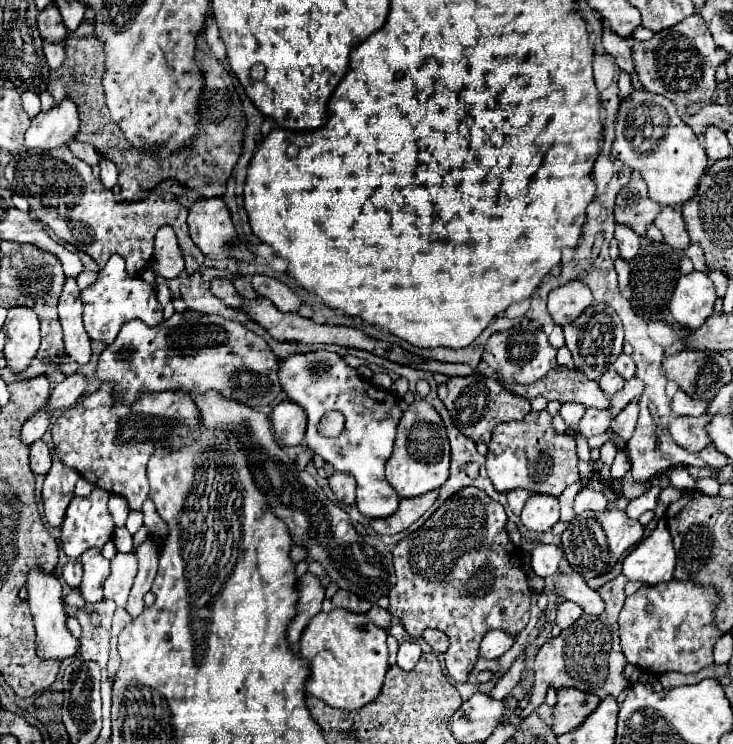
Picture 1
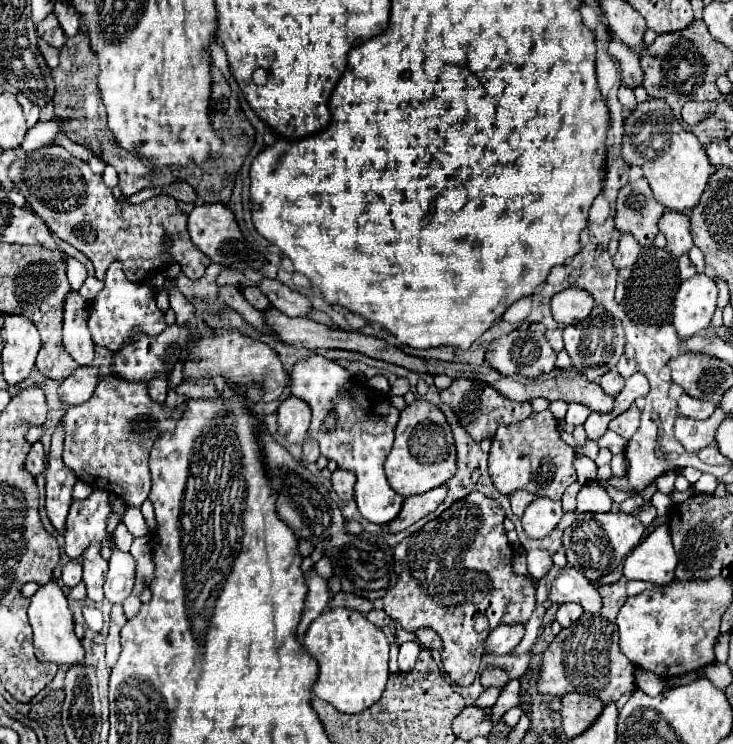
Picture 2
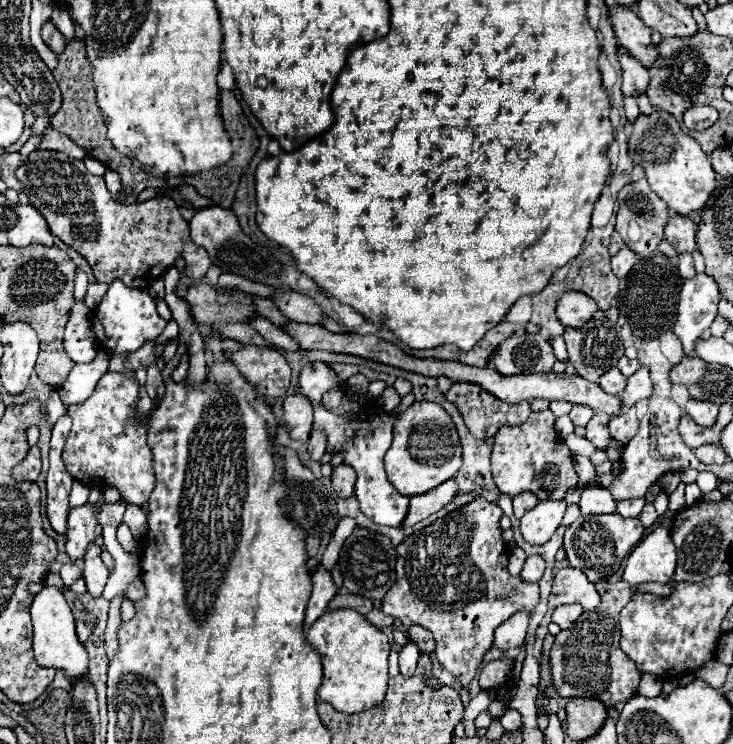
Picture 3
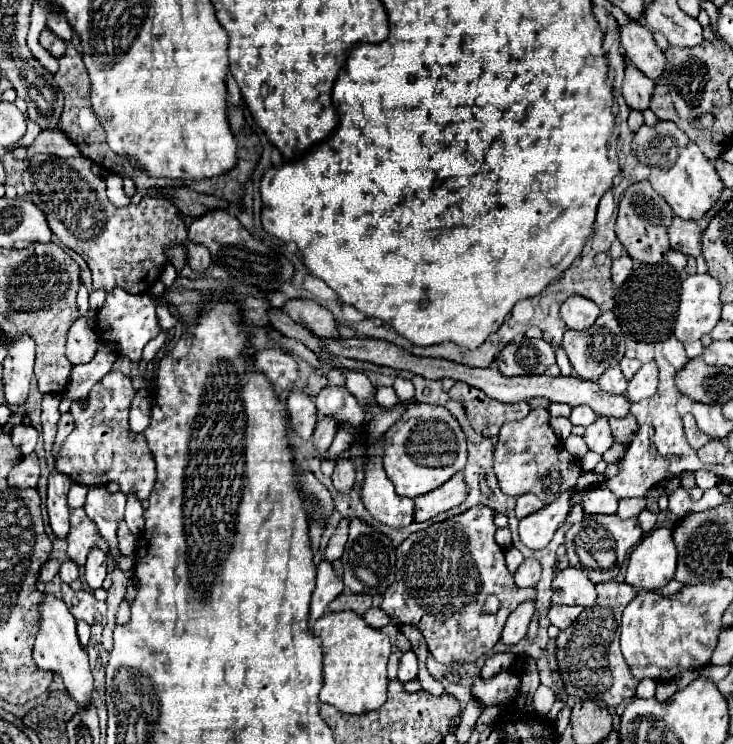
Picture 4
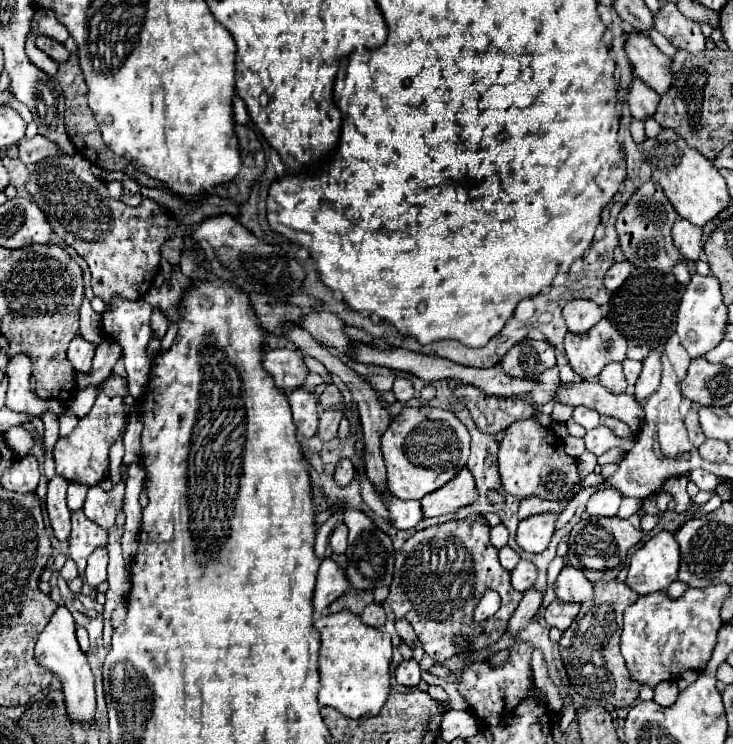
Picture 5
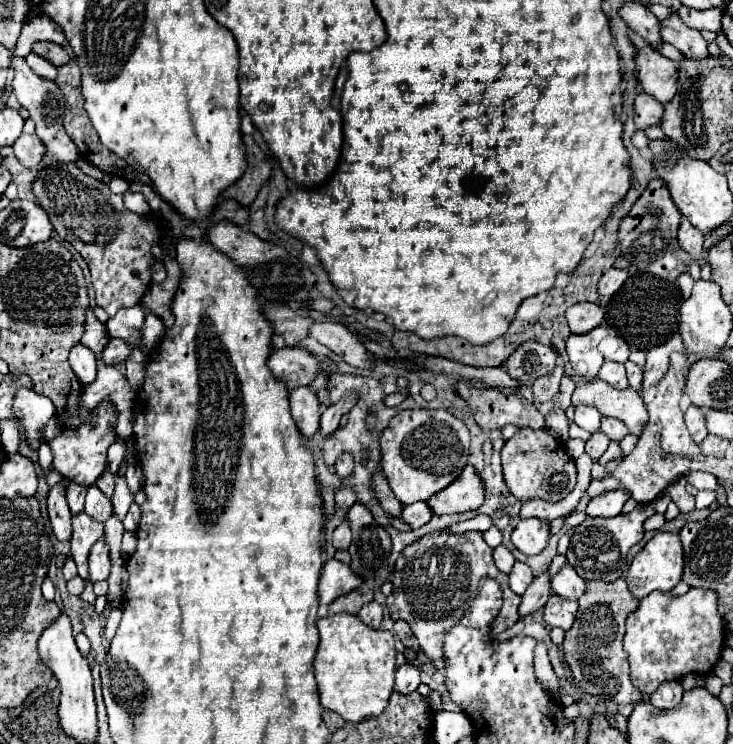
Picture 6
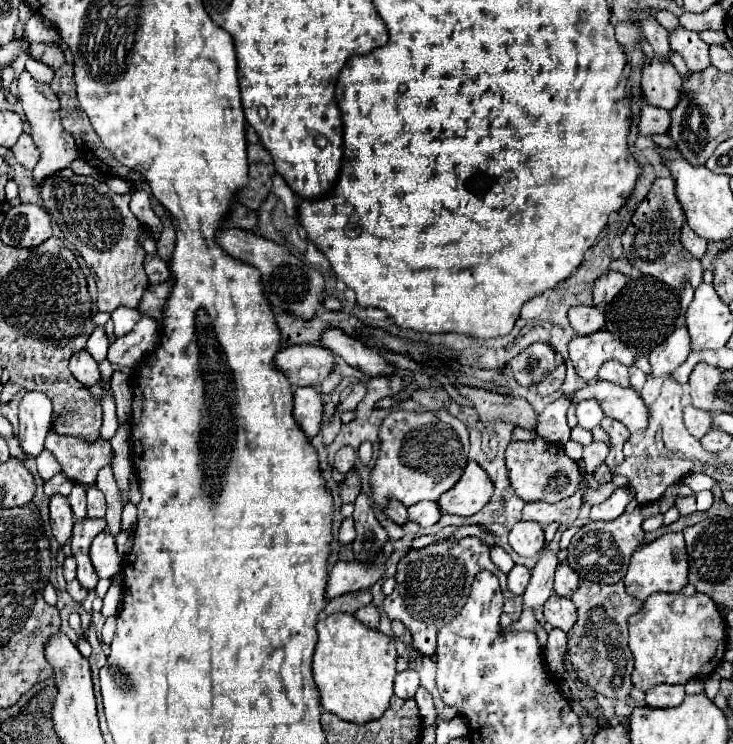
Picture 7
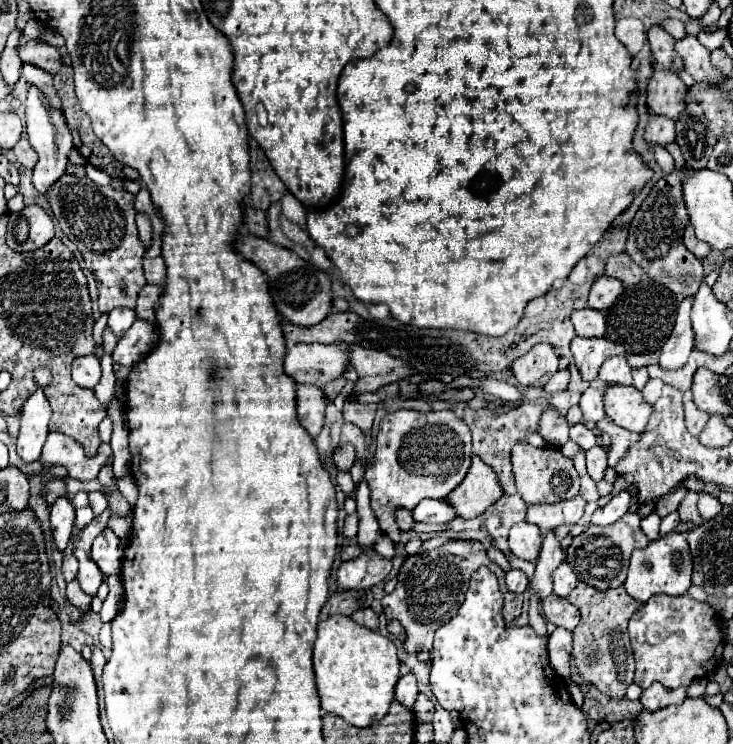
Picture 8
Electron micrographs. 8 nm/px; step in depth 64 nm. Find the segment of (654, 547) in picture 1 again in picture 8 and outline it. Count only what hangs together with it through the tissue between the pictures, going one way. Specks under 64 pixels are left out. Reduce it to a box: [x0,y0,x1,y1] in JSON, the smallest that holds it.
[624,532,692,602]

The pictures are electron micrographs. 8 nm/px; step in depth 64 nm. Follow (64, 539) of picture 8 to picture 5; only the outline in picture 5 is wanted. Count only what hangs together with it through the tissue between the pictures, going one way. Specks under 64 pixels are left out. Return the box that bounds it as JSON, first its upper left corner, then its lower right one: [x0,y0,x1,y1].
[46,476,70,540]

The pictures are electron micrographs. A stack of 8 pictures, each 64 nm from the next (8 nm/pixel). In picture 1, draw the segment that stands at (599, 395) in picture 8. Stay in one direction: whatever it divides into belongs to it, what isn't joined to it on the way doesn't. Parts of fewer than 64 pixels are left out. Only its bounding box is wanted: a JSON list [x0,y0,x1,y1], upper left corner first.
[560,404,586,428]

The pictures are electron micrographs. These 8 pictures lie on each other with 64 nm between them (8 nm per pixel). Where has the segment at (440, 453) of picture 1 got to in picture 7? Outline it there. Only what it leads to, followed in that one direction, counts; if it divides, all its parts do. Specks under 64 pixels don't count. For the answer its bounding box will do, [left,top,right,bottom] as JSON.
[370,410,470,510]

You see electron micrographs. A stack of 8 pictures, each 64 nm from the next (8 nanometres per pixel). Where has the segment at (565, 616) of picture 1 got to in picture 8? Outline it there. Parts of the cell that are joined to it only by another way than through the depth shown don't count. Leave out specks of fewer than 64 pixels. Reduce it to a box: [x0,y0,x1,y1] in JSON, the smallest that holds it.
[542,594,580,630]

